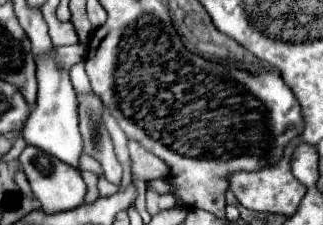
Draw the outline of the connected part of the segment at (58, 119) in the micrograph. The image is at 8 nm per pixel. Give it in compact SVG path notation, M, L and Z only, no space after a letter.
M69 45L69 47L53 47L49 53L37 57L37 105L31 111L29 119L25 121L19 135L25 139L27 145L39 147L45 153L77 167L79 155L81 155L81 133L79 133L79 103L75 97L75 91L69 81L69 69L75 63L81 63L86 58L88 47L86 45Z

